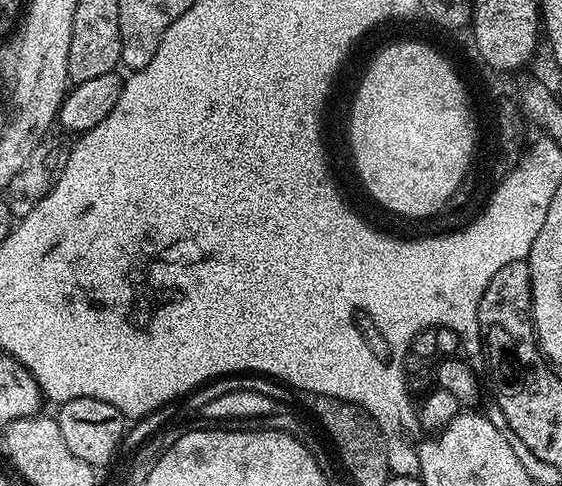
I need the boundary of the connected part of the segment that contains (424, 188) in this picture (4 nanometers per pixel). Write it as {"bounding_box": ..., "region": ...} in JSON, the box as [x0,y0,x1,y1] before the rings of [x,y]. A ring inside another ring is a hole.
{"bounding_box":[348,40,477,218],"region":[[[414,40],[414,42],[392,42],[388,47],[385,48],[385,50],[378,51],[377,54],[373,56],[372,63],[370,63],[369,66],[368,64],[369,62],[363,67],[363,70],[365,69],[364,75],[362,75],[360,78],[360,87],[357,88],[356,99],[354,99],[352,102],[352,115],[350,115],[348,118],[348,146],[350,149],[352,149],[352,162],[354,165],[356,165],[356,174],[361,178],[362,181],[364,181],[364,186],[366,189],[368,189],[369,196],[372,197],[378,205],[389,206],[394,213],[401,214],[401,216],[404,218],[428,218],[431,216],[431,214],[438,213],[439,210],[442,209],[443,206],[455,196],[456,191],[459,191],[462,186],[458,182],[458,179],[461,175],[460,173],[462,172],[464,165],[466,164],[466,148],[472,142],[471,126],[477,123],[477,119],[474,117],[474,114],[472,114],[472,106],[470,103],[468,103],[468,94],[466,91],[464,91],[465,83],[458,76],[454,76],[452,74],[452,70],[448,70],[448,66],[444,66],[444,62],[440,62],[440,58],[436,58],[436,54],[432,54],[432,50],[424,50],[424,40]]]}

